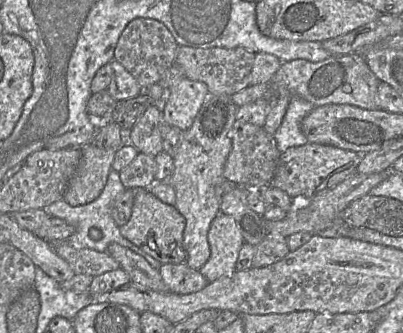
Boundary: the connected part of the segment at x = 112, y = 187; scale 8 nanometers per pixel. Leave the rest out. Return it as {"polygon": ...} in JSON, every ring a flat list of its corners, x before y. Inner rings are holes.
{"polygon":[[112,169,109,173,103,191,101,192,100,196,93,202,79,206,72,206,62,198,43,209,51,217,61,218,74,227,74,233,70,235,68,239,66,239,74,248,89,248,99,252,107,252,108,245,112,242,115,242,143,256,153,267,158,269,158,267,161,265,161,262,159,262,151,255,149,255,148,253,137,247,135,244,130,242,128,239,123,237,123,235,120,232,120,227,116,224,111,215,111,205,113,200,118,195,120,195,125,189,126,188,121,182,119,172],[91,228,97,228,102,232,102,237,100,240,93,240,90,237,89,231]]}

